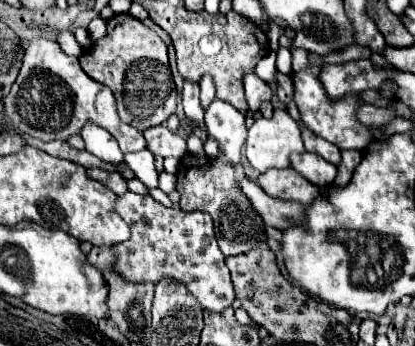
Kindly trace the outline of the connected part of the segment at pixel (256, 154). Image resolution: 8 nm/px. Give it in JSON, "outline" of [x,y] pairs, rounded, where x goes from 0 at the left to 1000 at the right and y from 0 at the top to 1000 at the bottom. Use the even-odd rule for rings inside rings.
{"outline":[[[663,315],[653,344],[614,344],[590,413],[590,448],[624,500],[653,483],[696,483],[696,448],[706,436],[725,442],[735,425],[711,344],[687,315]]]}

